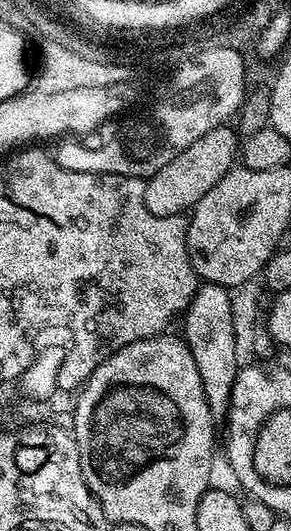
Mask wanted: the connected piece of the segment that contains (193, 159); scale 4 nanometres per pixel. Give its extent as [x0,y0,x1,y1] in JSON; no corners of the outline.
[144,125,238,217]

